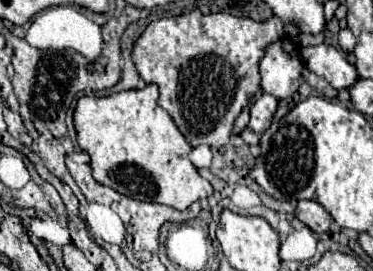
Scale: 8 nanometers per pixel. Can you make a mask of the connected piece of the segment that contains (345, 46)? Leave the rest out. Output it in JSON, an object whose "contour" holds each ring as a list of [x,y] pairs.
{"contour":[[[346,27],[346,29],[340,29],[340,33],[338,33],[338,43],[340,43],[342,51],[350,53],[350,51],[356,47],[356,37],[354,37],[352,31]]]}

